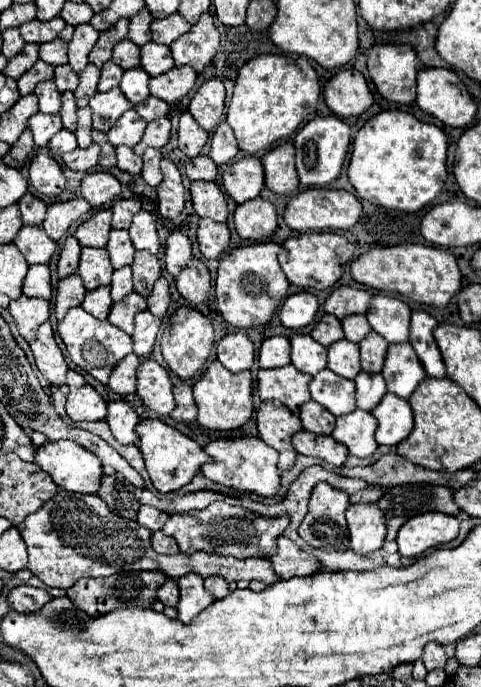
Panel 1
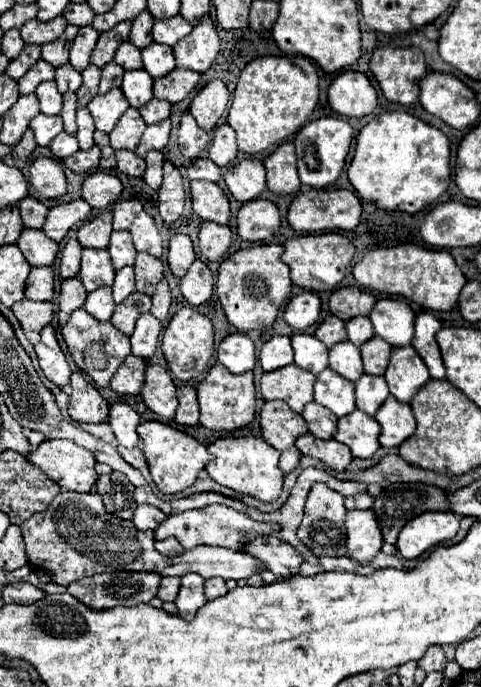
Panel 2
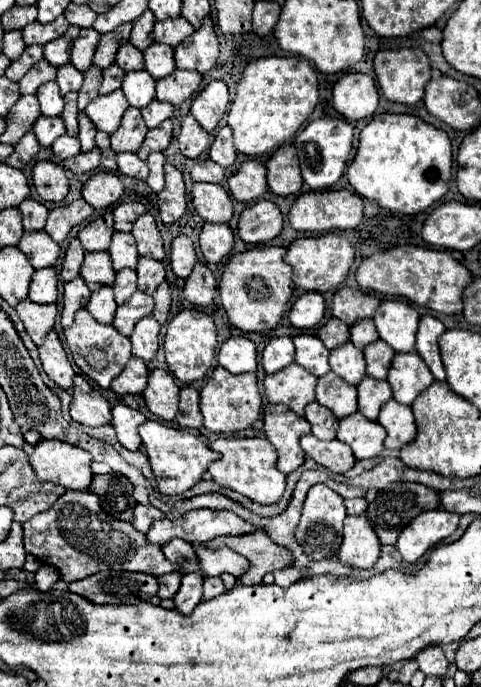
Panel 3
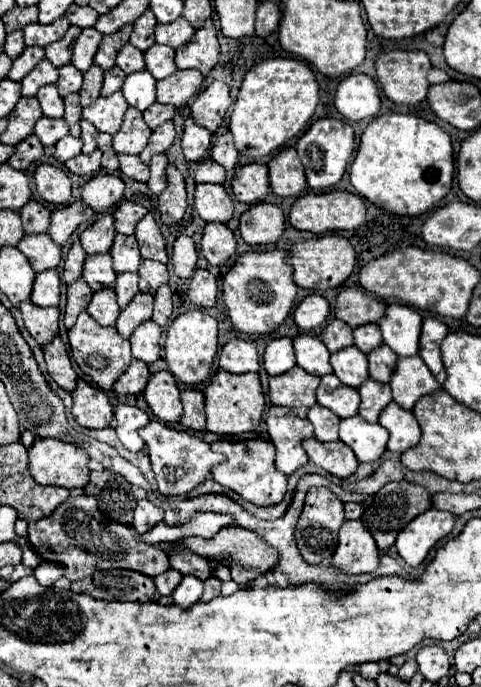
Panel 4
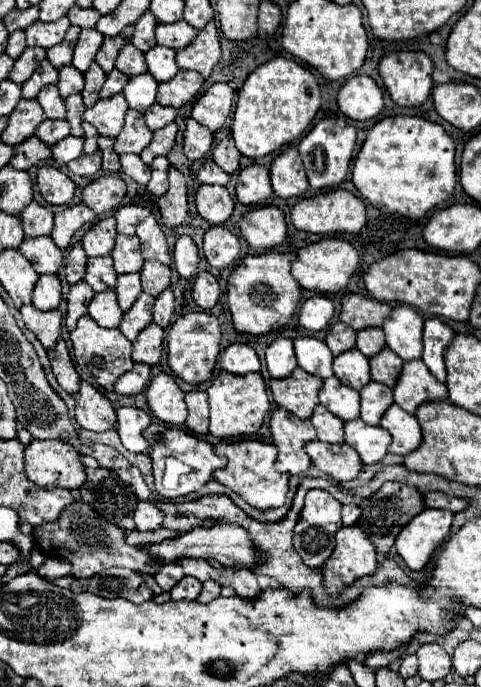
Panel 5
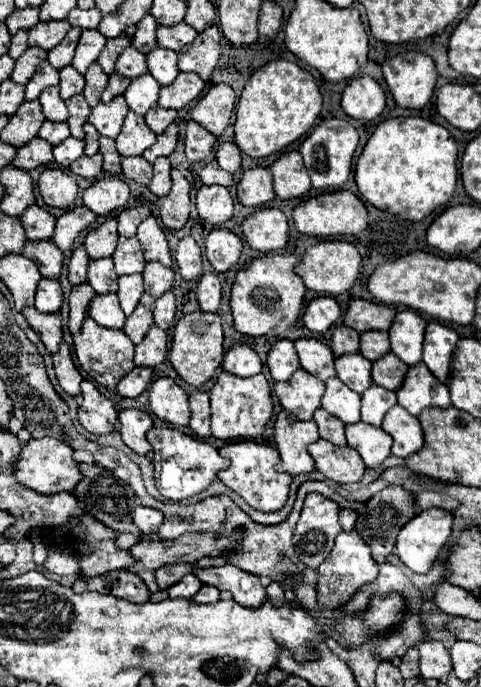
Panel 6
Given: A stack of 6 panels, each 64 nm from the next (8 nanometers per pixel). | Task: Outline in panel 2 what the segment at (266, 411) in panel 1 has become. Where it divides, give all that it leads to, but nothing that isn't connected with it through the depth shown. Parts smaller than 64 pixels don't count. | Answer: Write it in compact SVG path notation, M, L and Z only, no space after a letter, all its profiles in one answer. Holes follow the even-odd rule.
M280 400L266 402L260 410L260 428L262 438L280 452L280 470L294 470L302 456L300 450L294 446L294 440L300 434L308 432L304 418Z

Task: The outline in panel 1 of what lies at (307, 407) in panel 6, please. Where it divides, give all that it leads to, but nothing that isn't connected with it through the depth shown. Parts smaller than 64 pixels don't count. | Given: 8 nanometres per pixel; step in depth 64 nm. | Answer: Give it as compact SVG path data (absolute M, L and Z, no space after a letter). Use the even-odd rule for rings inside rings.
M292 364L282 366L282 368L272 368L272 370L258 370L258 396L262 400L280 400L284 406L298 416L300 406L308 402L310 392L308 392L308 382L312 378L304 372L298 372Z

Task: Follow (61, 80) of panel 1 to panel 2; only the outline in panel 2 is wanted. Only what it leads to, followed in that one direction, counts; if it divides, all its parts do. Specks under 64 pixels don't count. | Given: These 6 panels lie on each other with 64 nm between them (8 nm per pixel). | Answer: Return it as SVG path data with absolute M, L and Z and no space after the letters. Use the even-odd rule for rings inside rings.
M64 64L64 66L58 66L56 68L56 84L58 84L58 90L64 94L64 92L68 92L68 90L72 90L72 92L76 92L78 88L80 88L80 84L82 84L82 76L80 76L80 72L76 72L70 64Z

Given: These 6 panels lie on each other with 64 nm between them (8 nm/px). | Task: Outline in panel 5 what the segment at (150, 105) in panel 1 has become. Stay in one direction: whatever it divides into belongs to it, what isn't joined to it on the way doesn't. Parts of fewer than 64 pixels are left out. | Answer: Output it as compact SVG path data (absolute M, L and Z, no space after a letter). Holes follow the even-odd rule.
M152 104L152 108L148 108L144 112L146 126L152 132L164 128L168 122L174 122L174 118L176 118L176 110L174 108L168 108L168 106L160 106L160 104Z

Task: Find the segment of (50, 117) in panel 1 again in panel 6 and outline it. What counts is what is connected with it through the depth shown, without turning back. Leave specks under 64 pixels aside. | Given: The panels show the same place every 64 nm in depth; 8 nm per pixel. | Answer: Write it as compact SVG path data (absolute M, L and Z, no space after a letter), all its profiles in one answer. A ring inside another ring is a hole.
M46 120L40 126L38 136L44 138L46 142L50 142L52 146L56 146L56 144L60 144L62 140L66 140L70 136L70 128L68 128L66 122L50 122L50 120Z

